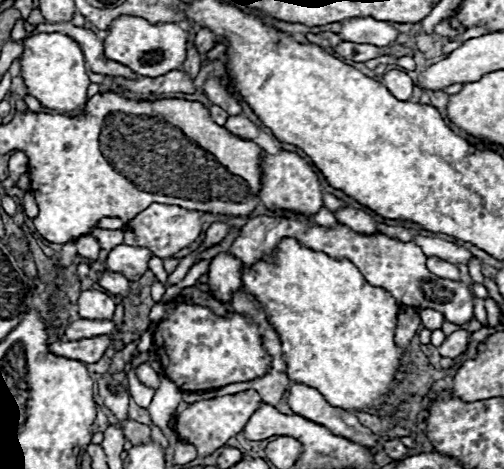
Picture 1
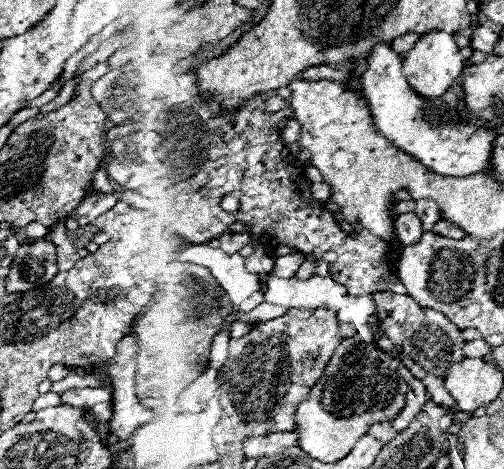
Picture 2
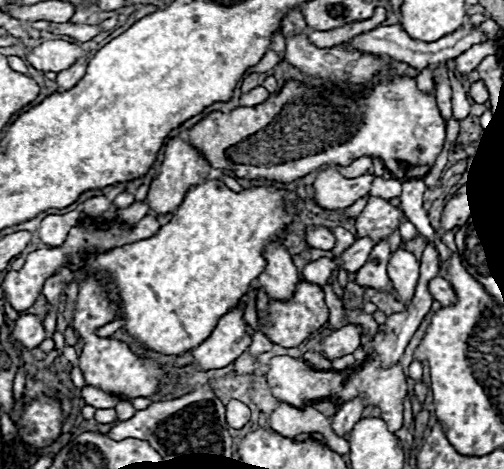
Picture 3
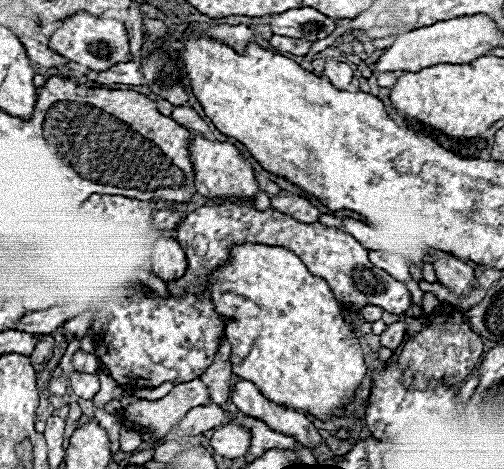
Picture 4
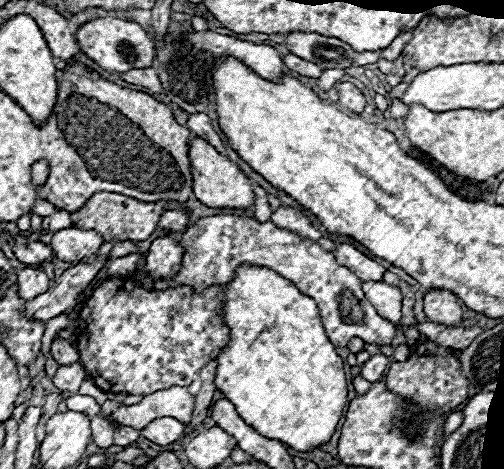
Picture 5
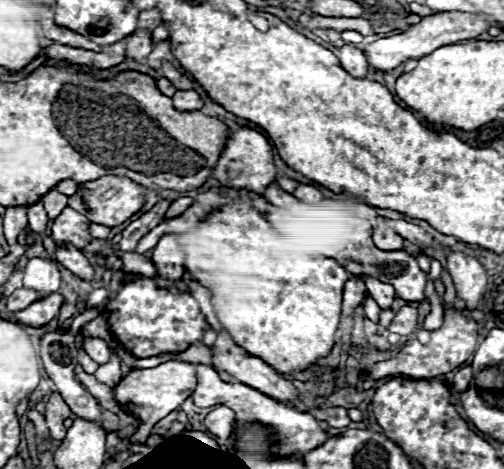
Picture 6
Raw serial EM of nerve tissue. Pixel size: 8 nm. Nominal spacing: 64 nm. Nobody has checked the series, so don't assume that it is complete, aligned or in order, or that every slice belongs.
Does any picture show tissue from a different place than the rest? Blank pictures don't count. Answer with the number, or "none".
2

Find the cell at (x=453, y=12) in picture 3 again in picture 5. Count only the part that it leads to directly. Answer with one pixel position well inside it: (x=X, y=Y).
(x=25, y=66)

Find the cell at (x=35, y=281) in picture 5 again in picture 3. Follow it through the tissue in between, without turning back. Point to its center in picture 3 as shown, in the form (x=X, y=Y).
(x=402, y=267)

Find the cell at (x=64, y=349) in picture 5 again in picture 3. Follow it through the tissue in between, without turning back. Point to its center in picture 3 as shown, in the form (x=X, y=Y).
(x=339, y=343)

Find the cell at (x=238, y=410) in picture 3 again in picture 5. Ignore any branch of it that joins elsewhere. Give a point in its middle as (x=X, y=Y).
(x=213, y=447)

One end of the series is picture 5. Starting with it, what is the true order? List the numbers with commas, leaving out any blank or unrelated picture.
5, 4, 1, 6, 3

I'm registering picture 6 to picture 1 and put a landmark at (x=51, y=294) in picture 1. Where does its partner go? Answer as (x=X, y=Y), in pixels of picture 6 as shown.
(x=0, y=259)

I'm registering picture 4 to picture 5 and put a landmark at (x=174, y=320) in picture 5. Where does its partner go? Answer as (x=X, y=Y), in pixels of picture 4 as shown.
(x=187, y=311)

